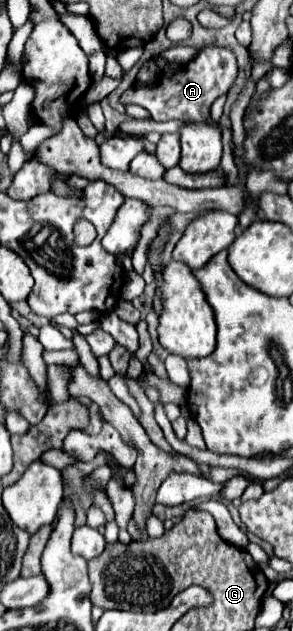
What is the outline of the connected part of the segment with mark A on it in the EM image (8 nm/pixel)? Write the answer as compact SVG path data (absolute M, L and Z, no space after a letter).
M210 46L204 48L192 62L184 64L182 68L176 68L174 74L158 74L152 82L140 84L134 82L122 96L120 102L126 104L138 104L146 108L156 122L166 122L166 120L186 120L186 122L206 122L210 118L210 106L212 102L226 94L230 86L236 80L236 58L232 50L228 48L218 48Z

